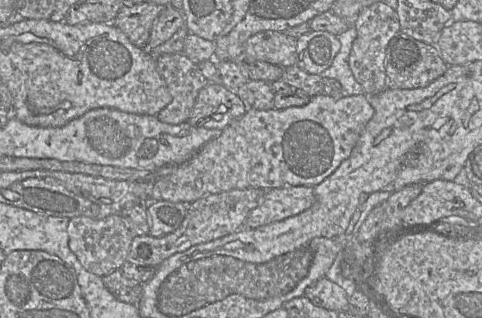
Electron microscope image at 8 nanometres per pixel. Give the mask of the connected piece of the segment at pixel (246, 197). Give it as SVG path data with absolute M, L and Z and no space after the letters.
M246 188L199 198L187 205L187 211L183 221L173 232L162 237L153 237L148 234L134 236L128 259L141 265L159 266L173 254L234 233L243 227L243 223L249 213L261 203L264 193L265 191L260 188Z

